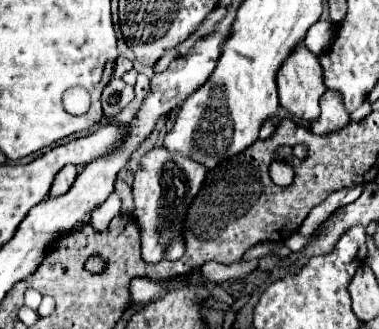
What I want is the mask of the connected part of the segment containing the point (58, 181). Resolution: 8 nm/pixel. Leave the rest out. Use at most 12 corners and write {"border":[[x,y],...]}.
{"border":[[74,164],[64,166],[50,186],[48,196],[58,196],[66,192],[78,168]]}

